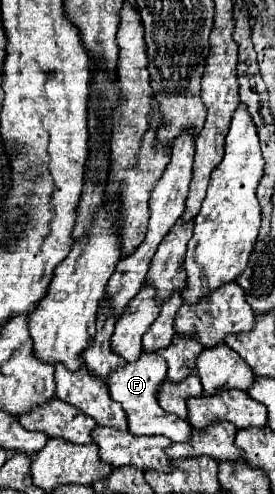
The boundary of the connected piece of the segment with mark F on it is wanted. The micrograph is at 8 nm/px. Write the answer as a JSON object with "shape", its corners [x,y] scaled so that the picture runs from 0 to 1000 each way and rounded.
{"shape":[[[520,711],[513,731],[491,731],[484,739],[455,735],[447,743],[411,747],[404,763],[389,767],[389,779],[396,779],[404,808],[440,812],[462,836],[469,872],[484,881],[593,881],[593,885],[615,885],[622,893],[680,893],[695,885],[695,860],[673,848],[593,832],[571,816],[571,787],[600,763],[607,763],[600,727],[578,723],[571,715]]]}

